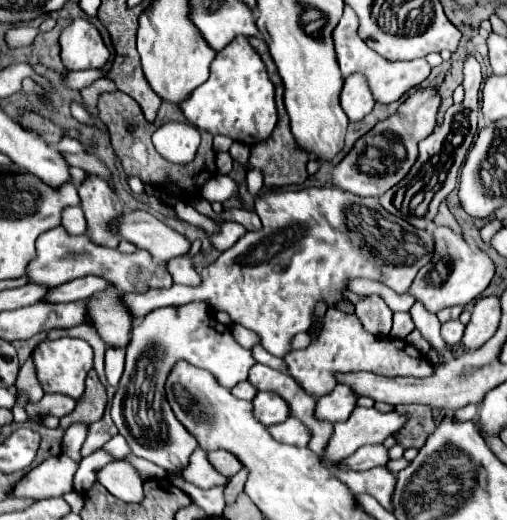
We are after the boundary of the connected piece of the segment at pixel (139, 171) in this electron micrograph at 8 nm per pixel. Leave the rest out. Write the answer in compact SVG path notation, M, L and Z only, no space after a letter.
M112 91L112 93L102 93L100 95L100 101L98 101L98 115L102 119L102 123L108 127L110 131L110 137L112 137L112 147L126 171L128 177L140 177L144 183L150 183L154 187L176 187L178 193L182 193L184 197L192 197L192 195L200 195L202 191L202 185L206 185L216 173L214 169L214 159L216 159L216 153L214 153L214 147L212 147L212 135L202 131L202 143L200 143L200 149L194 157L194 161L190 161L188 165L174 165L174 163L168 163L152 145L152 133L168 123L168 121L186 121L184 113L180 111L178 105L174 103L162 103L160 109L158 109L158 115L156 115L156 121L150 123L146 121L140 105L126 93L122 91Z

